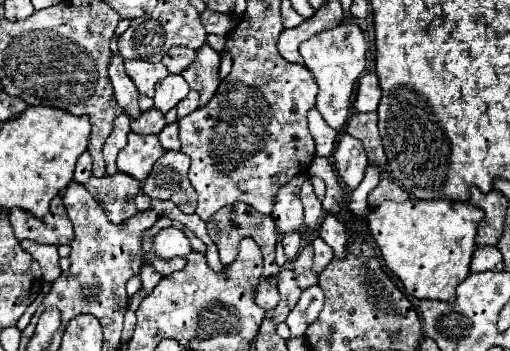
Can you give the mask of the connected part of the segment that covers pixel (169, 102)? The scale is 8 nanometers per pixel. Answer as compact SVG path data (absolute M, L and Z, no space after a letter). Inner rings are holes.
M168 75L166 79L162 79L156 85L154 107L158 107L162 113L168 113L188 95L188 91L190 91L190 87L182 75Z

